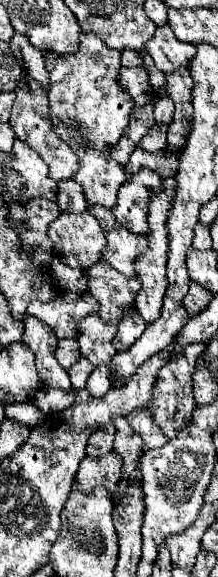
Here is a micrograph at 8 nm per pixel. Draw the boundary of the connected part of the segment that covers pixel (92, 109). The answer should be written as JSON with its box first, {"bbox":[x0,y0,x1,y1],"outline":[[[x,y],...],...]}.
{"bbox":[43,34,133,208],"outline":[[[81,34],[75,54],[59,56],[47,50],[43,60],[51,76],[49,116],[53,130],[79,158],[79,170],[73,174],[73,180],[83,186],[87,202],[111,208],[115,206],[119,186],[125,182],[125,166],[109,156],[109,148],[127,128],[133,108],[131,96],[123,94],[115,82],[121,68],[119,52],[103,46],[95,34]]]}

